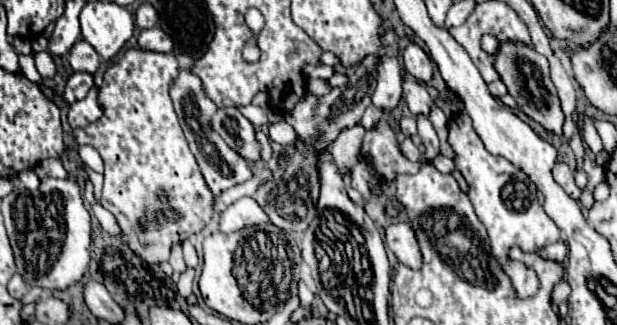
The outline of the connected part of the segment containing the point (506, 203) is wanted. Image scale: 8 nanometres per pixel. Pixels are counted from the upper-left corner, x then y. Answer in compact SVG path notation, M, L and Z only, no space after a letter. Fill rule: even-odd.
M465 112L451 118L449 144L457 152L455 168L463 174L463 178L469 184L469 200L473 202L475 214L487 228L491 253L498 259L503 272L509 276L511 286L515 288L515 296L521 300L535 296L539 290L537 274L531 270L511 269L509 258L505 256L505 259L502 259L502 254L506 254L506 251L508 253L511 246L519 246L523 252L537 252L543 246L549 246L561 240L561 230L547 216L541 202L537 200L535 184L531 184L531 180L519 168L515 168L509 160L501 156L493 156L485 150L477 132L473 132L471 120L469 116L465 116ZM507 184L509 184L509 192L505 192L505 200L503 200L503 188Z

